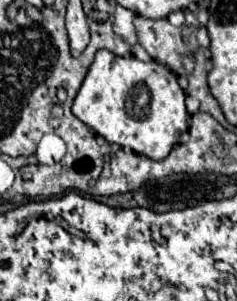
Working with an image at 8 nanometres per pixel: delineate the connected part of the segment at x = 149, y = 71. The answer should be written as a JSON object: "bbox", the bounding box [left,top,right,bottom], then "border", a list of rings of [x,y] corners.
{"bbox":[72,50,188,160],"border":[[[100,50],[76,94],[72,114],[108,142],[132,148],[152,160],[164,160],[180,134],[188,130],[184,98],[178,76],[166,66],[154,60],[140,62],[134,56],[114,56],[110,50]]]}

